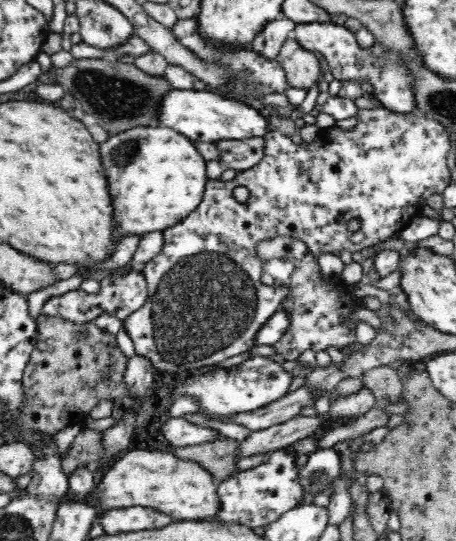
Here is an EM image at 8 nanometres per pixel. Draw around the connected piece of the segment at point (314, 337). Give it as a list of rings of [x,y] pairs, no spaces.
[[[278,237],[267,243],[260,243],[257,249],[263,258],[289,259],[295,265],[291,276],[291,293],[282,306],[282,308],[293,310],[292,326],[278,342],[275,342],[277,354],[285,360],[296,361],[297,364],[314,370],[318,363],[315,353],[331,345],[338,349],[344,348],[356,341],[355,326],[347,322],[347,317],[361,303],[361,299],[356,296],[355,291],[332,291],[330,289],[331,279],[326,279],[321,275],[318,263],[314,261],[312,255],[307,254],[306,245],[292,241],[288,237]]]

